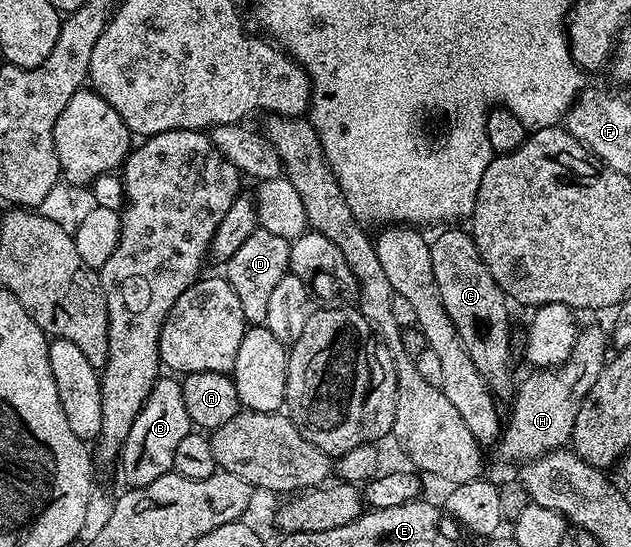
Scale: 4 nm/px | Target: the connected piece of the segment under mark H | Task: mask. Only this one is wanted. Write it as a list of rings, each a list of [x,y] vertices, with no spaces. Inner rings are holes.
[[[585,326],[577,335],[571,354],[561,366],[553,369],[534,369],[525,379],[520,379],[511,399],[513,415],[508,415],[499,439],[501,454],[509,462],[524,464],[535,458],[542,458],[552,450],[560,450],[570,445],[575,428],[575,416],[591,392],[599,372],[603,372],[607,361],[607,330],[601,326]]]

